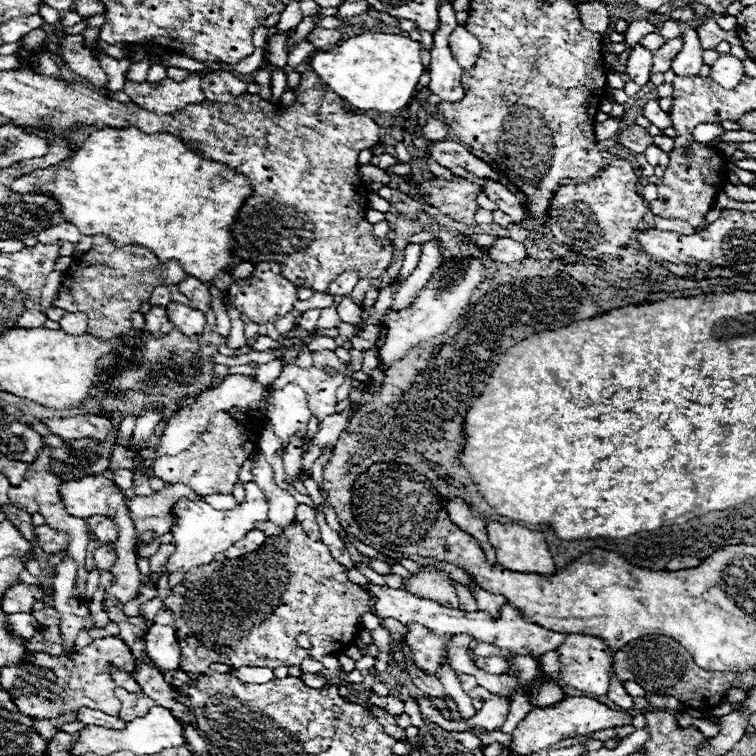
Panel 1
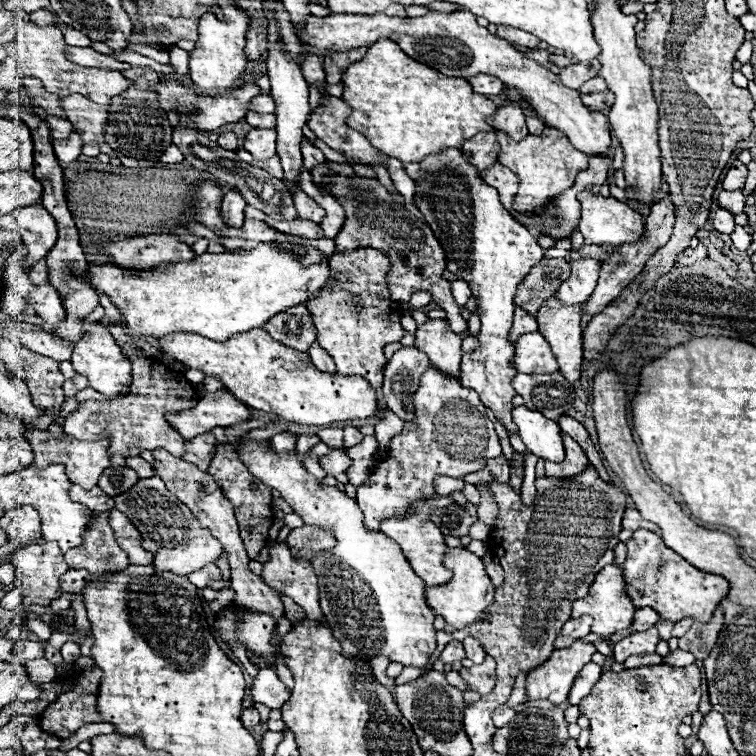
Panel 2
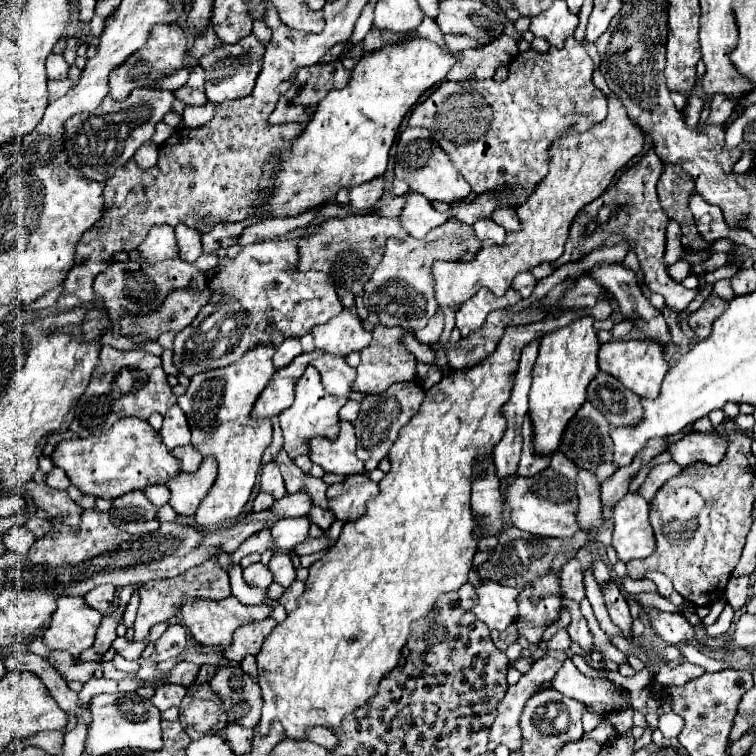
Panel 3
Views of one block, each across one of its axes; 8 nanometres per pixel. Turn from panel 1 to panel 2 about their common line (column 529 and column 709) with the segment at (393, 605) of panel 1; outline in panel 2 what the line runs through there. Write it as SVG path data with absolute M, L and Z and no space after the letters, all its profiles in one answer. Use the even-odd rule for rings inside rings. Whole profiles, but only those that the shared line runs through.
M718 606L714 610L714 616L710 622L694 622L692 628L680 638L680 650L692 652L696 658L706 658L712 648L716 646L718 634L722 630L722 620L724 620L724 610Z

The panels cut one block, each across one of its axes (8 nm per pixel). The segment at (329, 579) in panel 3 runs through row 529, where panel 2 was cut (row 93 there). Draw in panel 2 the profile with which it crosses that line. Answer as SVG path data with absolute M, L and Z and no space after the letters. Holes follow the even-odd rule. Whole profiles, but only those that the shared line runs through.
M378 40L372 44L362 60L356 64L350 64L350 68L342 74L344 92L342 98L352 106L352 114L348 116L348 126L362 132L372 146L386 152L392 158L398 158L400 162L420 162L430 154L438 154L444 148L460 148L464 140L470 140L472 136L480 132L490 132L492 126L486 122L488 116L496 114L496 104L488 100L486 96L476 96L472 92L472 86L464 78L448 78L408 56L398 48L398 44L392 44L392 40Z

